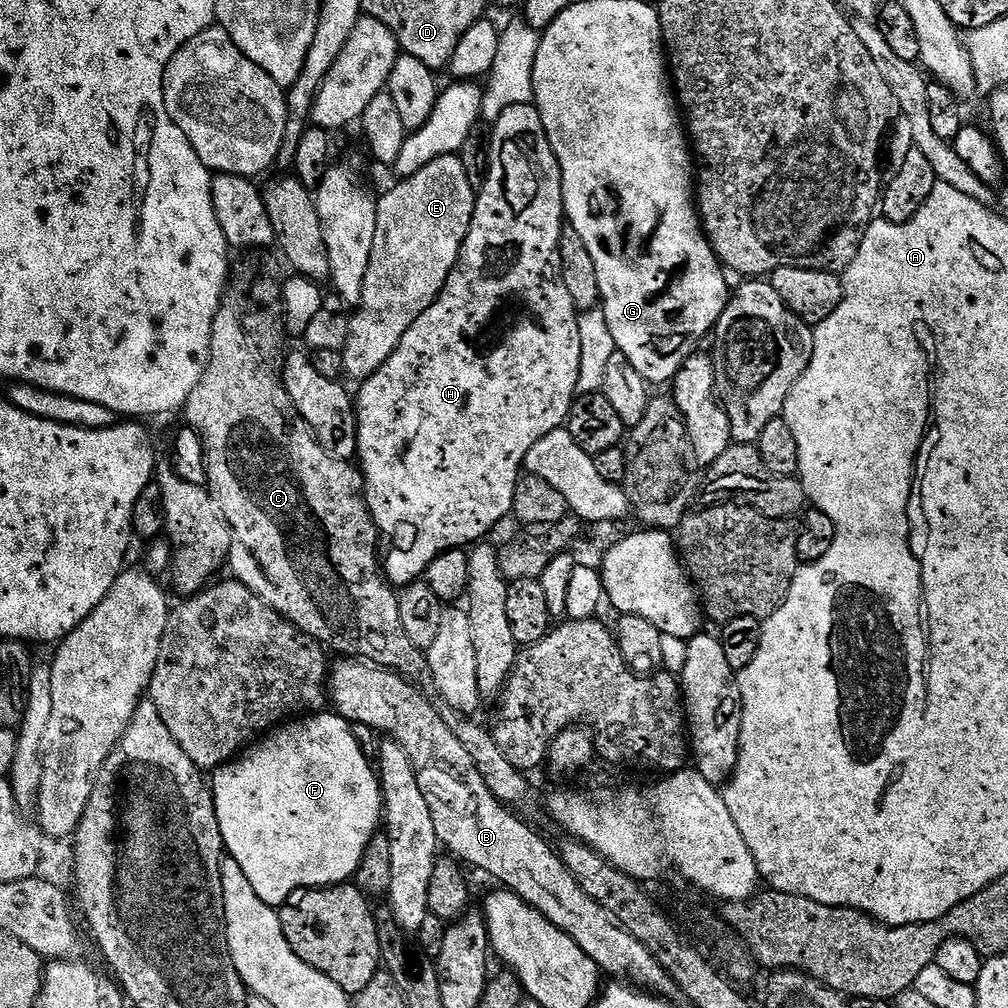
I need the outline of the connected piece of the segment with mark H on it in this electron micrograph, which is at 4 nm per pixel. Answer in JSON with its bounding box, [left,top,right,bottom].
[354,103,582,586]

